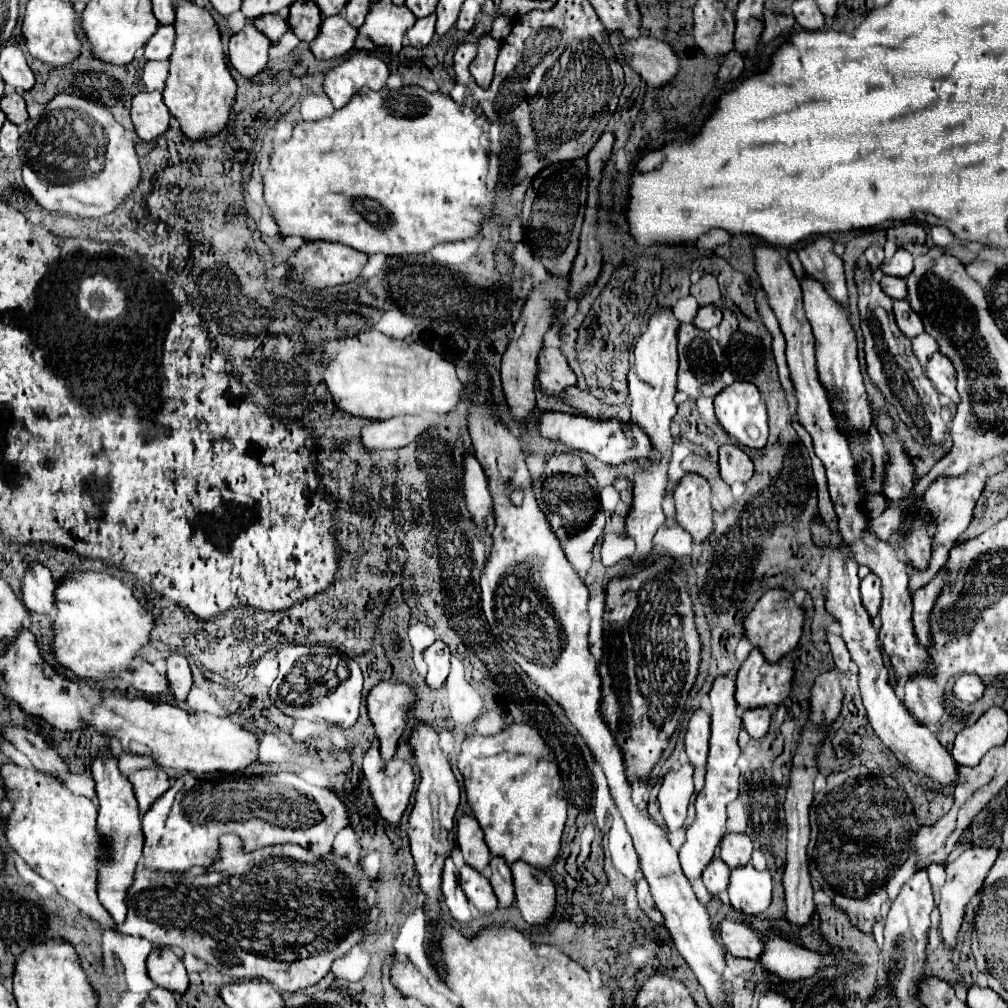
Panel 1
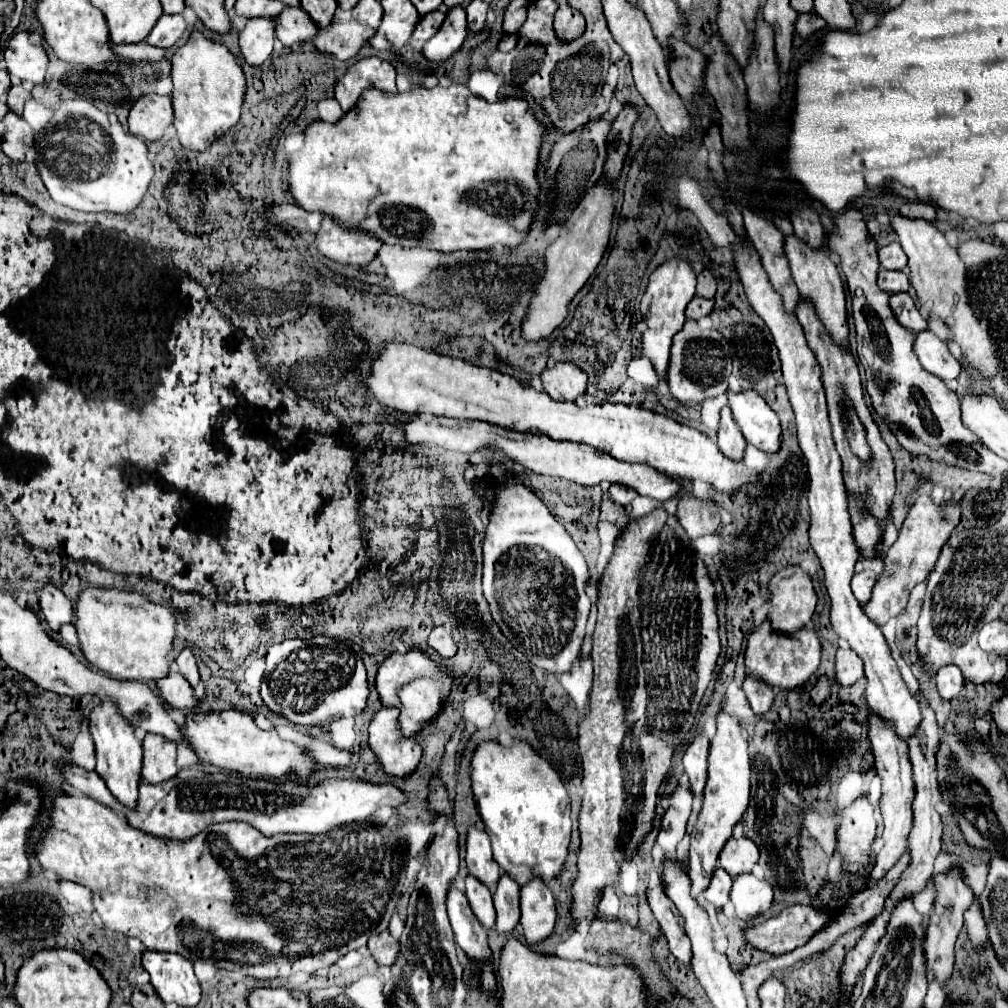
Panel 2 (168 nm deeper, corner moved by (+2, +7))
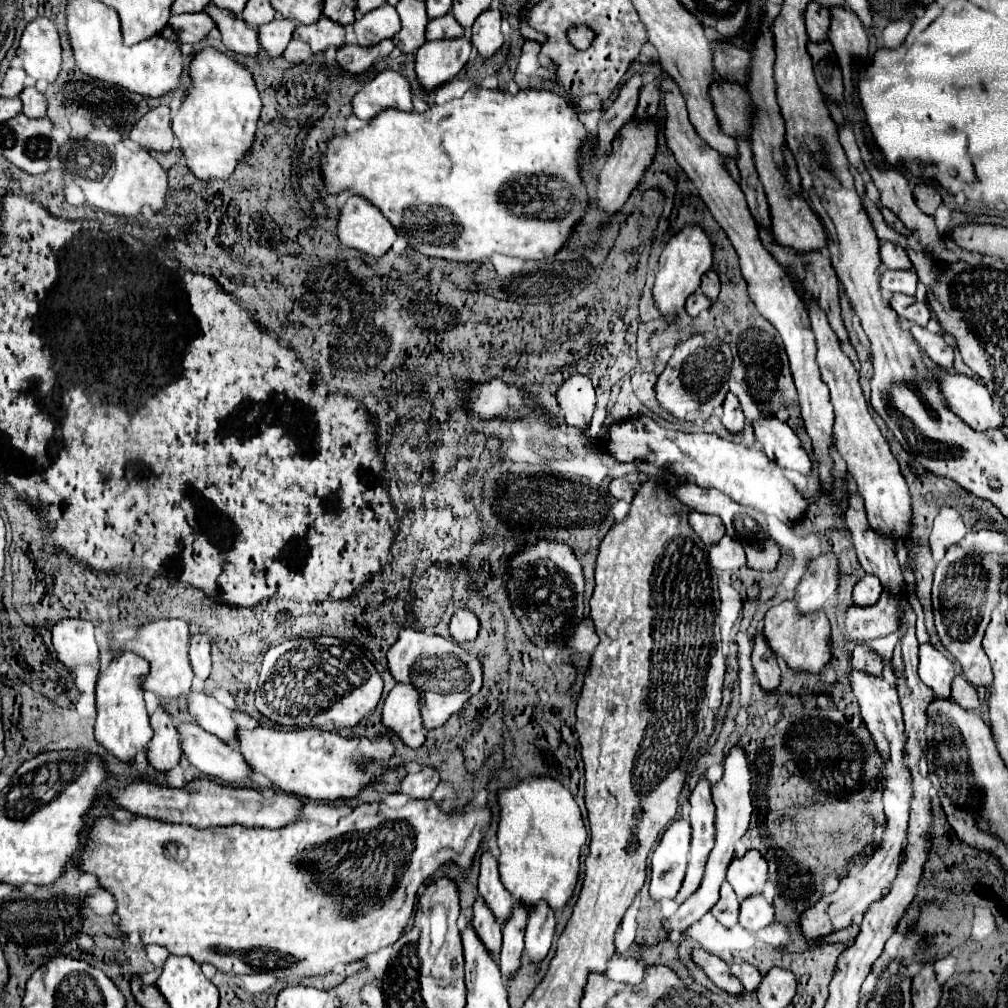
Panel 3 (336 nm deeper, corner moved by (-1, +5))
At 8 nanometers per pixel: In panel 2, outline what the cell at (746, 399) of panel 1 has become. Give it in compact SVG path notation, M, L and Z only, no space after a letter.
M729 391L727 397L735 423L739 425L747 443L765 453L775 453L779 449L781 427L779 417L765 403L765 399L757 391Z

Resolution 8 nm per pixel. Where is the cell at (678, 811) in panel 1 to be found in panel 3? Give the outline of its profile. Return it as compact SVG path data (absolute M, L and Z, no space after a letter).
M678 819L662 835L660 845L652 855L650 897L654 901L676 897L682 879L686 875L688 851L690 851L690 823L686 819Z

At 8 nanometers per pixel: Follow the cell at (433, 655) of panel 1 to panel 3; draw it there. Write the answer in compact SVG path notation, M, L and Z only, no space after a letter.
M458 609L452 615L450 633L452 633L452 637L454 637L454 641L458 645L462 645L466 641L474 641L476 633L478 633L478 627L480 627L478 617L472 611L468 611L468 609Z

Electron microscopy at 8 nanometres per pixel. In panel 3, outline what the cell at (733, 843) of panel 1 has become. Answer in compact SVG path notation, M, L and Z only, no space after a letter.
M748 851L742 859L734 859L728 867L728 883L740 901L762 893L768 875L768 863L760 851Z

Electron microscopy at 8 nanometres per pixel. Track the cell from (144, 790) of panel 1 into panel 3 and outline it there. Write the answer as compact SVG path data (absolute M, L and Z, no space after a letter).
M160 705L152 715L150 723L154 729L154 737L148 743L148 761L158 771L170 771L178 765L182 751L180 751L180 733L170 717L170 713Z

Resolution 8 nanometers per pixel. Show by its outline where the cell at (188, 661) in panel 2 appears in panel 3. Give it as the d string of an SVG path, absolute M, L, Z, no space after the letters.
M192 635L190 641L190 663L194 675L204 681L210 675L212 659L210 659L210 637L208 635Z

